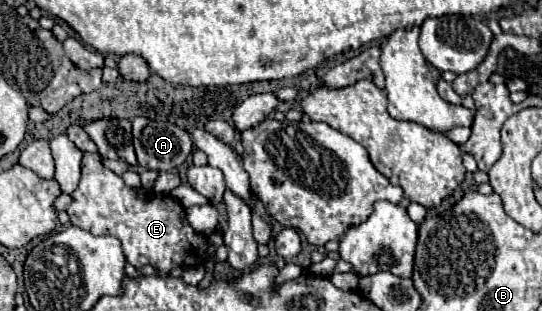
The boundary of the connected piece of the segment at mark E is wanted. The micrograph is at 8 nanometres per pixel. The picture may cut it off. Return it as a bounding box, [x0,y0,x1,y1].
[68,153,208,277]

